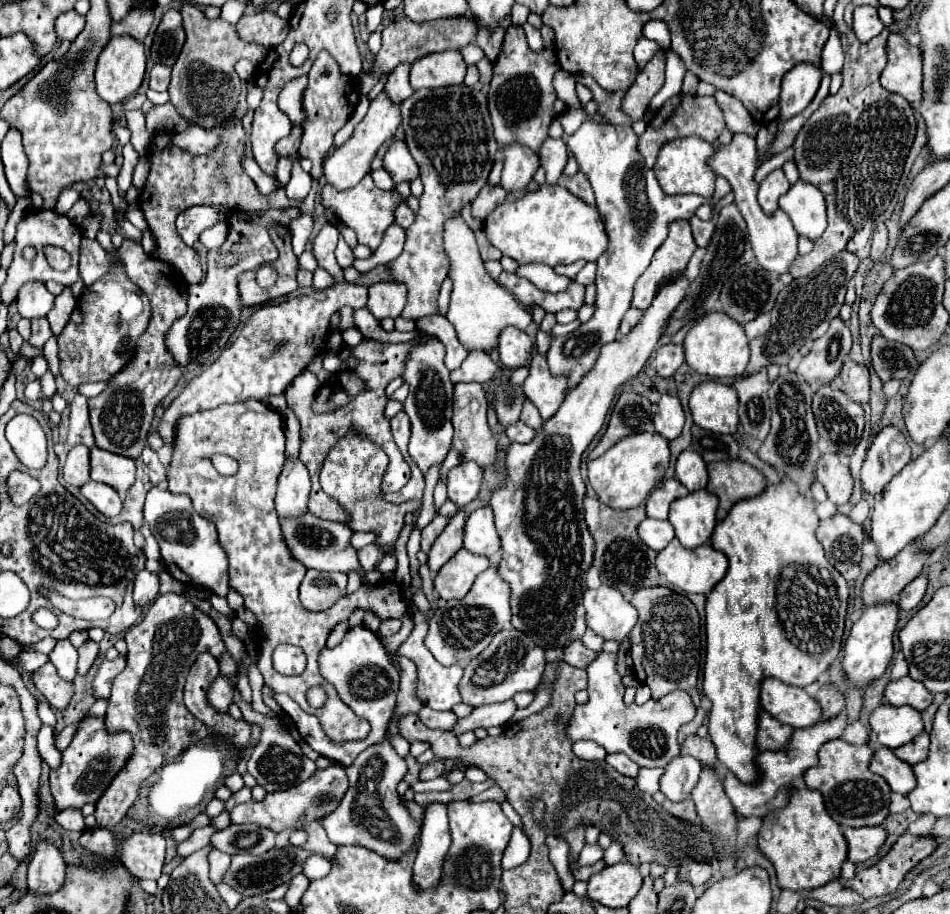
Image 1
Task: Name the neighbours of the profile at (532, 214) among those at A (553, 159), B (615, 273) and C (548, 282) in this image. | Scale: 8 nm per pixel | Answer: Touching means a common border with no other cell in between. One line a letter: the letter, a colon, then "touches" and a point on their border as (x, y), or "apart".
A: touches (552, 184)
B: touches (605, 231)
C: touches (539, 263)

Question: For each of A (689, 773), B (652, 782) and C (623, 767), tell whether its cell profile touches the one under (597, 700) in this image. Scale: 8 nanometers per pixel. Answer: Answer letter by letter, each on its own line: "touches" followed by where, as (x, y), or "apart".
A: touches (671, 760)
B: touches (651, 767)
C: touches (626, 756)

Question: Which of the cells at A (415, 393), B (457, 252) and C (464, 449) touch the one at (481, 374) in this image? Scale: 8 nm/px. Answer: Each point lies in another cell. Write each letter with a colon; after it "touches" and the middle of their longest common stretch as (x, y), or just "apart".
A: touches (450, 378)
B: touches (480, 351)
C: touches (471, 381)

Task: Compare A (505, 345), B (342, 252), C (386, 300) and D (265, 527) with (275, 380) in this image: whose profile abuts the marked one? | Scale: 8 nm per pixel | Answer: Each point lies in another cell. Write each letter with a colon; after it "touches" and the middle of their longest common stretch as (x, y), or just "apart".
A: apart
B: touches (335, 254)
C: touches (367, 296)
D: touches (209, 409)

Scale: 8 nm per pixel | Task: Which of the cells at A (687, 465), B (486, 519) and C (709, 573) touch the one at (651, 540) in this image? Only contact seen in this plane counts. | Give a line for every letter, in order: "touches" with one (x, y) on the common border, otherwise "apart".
A: apart
B: apart
C: touches (666, 545)

